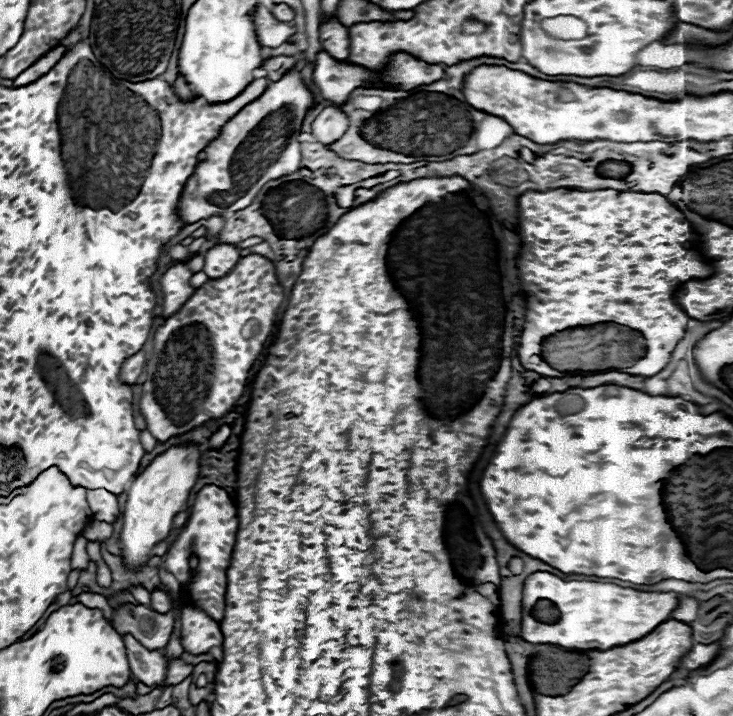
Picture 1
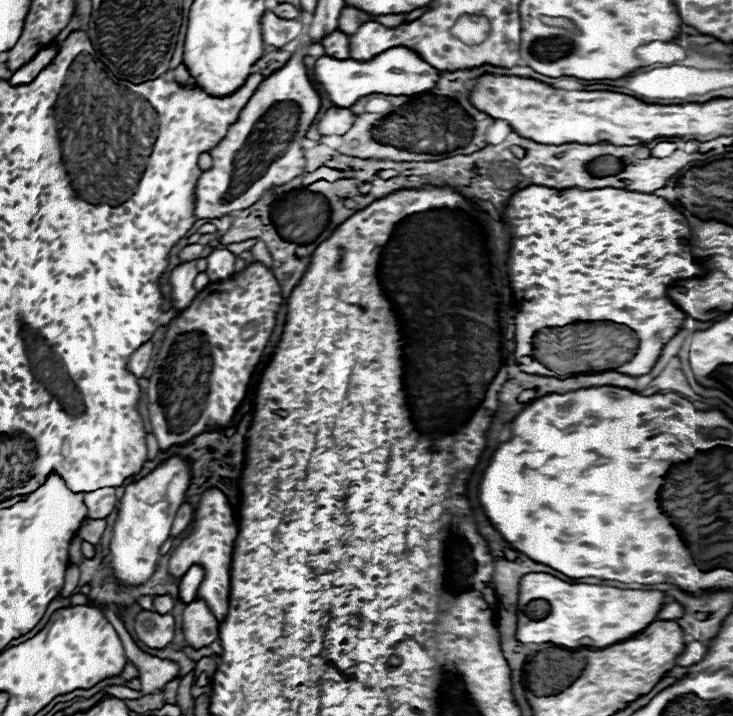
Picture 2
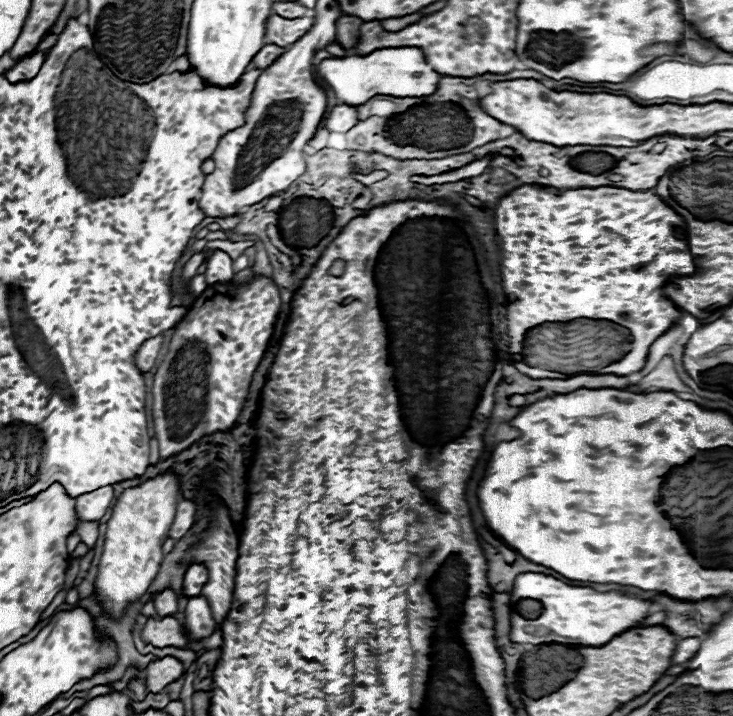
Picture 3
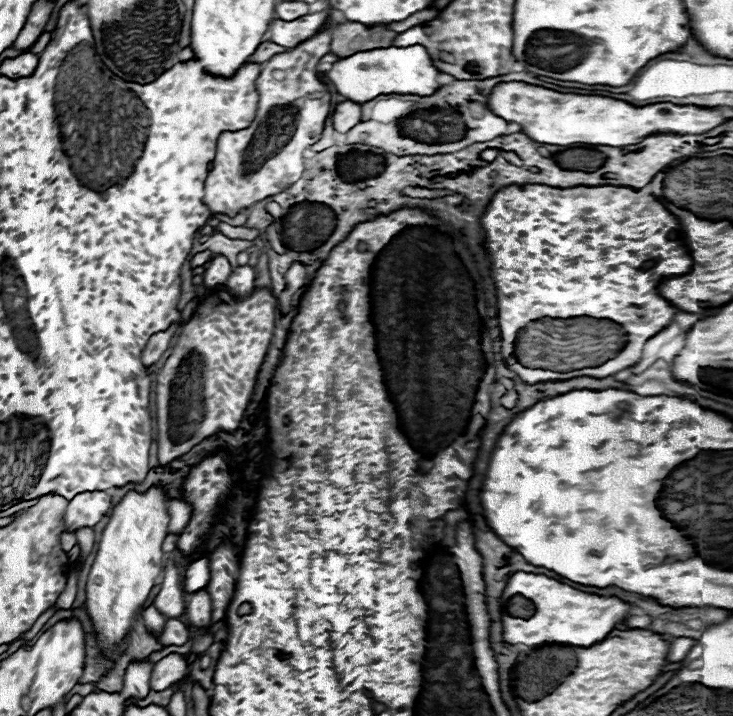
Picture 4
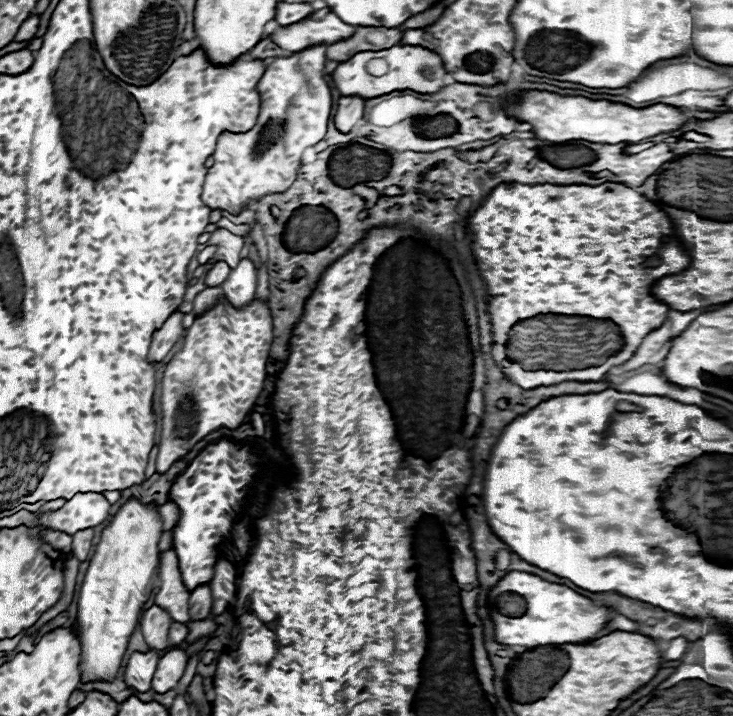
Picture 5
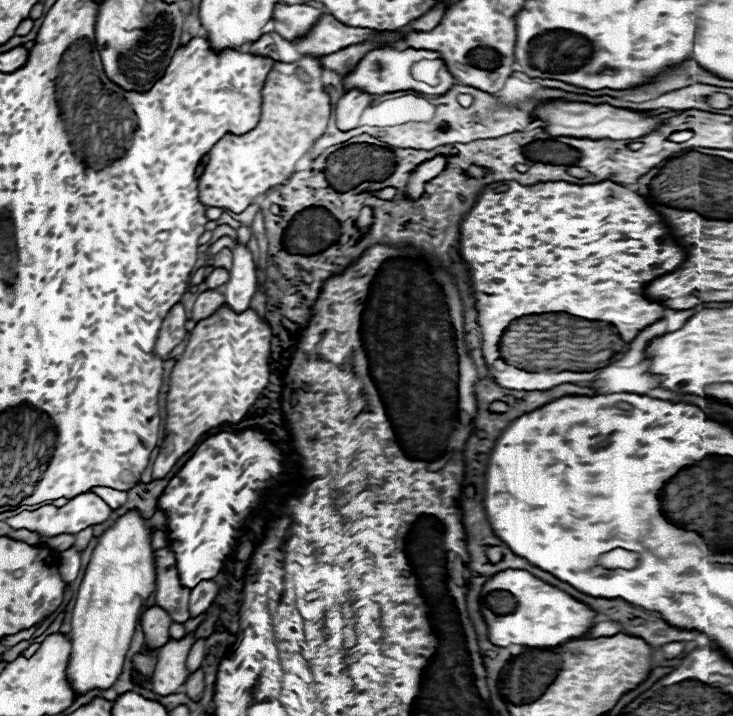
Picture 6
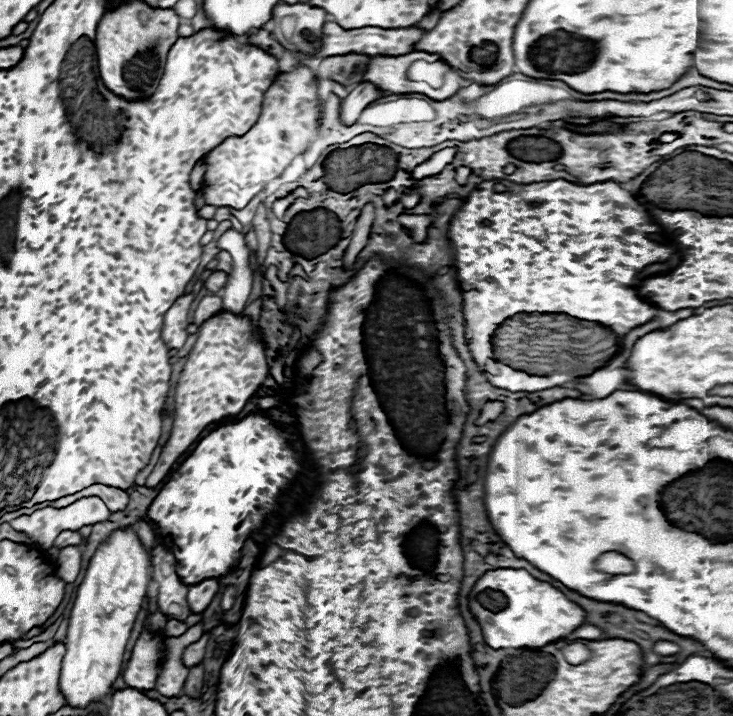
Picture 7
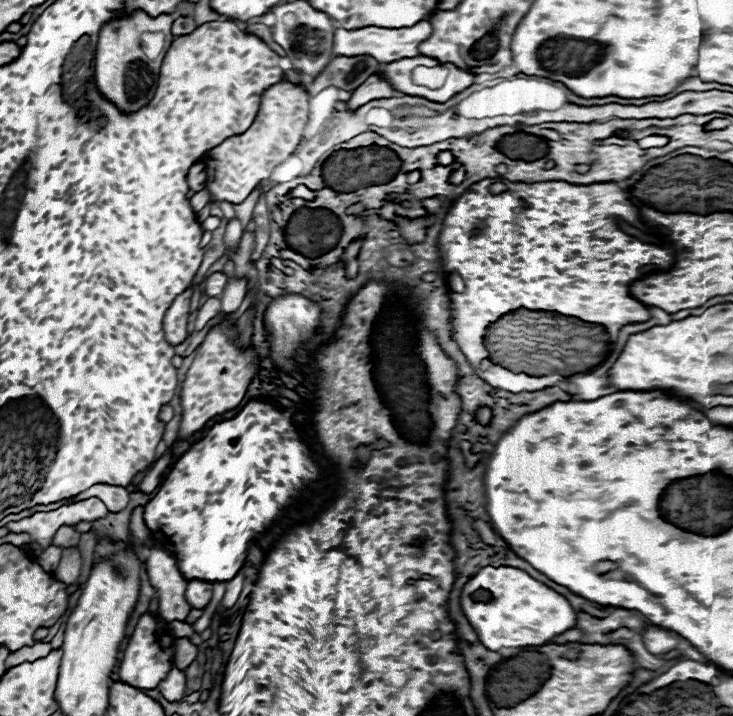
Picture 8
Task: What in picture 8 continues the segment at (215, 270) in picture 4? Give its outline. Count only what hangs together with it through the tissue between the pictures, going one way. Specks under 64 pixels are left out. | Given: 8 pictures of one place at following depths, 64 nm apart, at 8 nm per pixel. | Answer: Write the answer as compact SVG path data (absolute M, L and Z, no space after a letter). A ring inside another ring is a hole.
M214 272L214 274L208 276L206 286L204 286L204 292L206 292L210 298L220 296L222 290L224 290L224 286L226 286L226 282L228 282L228 276L226 276L226 274L222 274L222 272Z

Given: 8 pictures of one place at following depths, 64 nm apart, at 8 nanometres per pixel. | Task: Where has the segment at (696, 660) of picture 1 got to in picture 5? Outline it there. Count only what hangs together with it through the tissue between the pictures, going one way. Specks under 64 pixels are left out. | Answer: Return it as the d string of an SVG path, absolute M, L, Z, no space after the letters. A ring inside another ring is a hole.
M674 638L664 650L664 658L666 660L680 660L686 654L686 648L688 648L686 638Z

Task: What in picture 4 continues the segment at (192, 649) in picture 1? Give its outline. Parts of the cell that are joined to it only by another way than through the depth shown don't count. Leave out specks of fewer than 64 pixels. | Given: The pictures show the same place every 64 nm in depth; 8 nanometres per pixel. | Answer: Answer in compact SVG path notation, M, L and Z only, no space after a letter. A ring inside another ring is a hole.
M206 590L194 592L188 596L188 608L186 608L188 624L196 628L208 628L210 626L210 596Z

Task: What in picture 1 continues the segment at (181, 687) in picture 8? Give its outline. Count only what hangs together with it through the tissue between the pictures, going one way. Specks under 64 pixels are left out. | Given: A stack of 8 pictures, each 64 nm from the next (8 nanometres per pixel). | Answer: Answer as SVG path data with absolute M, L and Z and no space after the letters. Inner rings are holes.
M82 592L76 596L76 600L88 608L100 608L107 620L112 620L114 609L108 604L108 600L102 594L94 594L94 592ZM124 636L124 644L132 674L146 686L156 686L156 684L160 686L166 678L166 666L168 666L165 650L148 650L132 636Z

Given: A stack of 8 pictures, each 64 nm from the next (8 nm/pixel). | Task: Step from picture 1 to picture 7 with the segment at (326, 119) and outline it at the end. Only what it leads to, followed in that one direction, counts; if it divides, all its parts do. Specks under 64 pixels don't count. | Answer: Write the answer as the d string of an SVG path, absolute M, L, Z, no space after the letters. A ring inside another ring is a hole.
M358 84L344 100L342 100L342 106L340 106L340 120L342 124L346 126L352 126L360 112L370 104L374 102L378 96L382 96L382 92L378 92L372 84Z

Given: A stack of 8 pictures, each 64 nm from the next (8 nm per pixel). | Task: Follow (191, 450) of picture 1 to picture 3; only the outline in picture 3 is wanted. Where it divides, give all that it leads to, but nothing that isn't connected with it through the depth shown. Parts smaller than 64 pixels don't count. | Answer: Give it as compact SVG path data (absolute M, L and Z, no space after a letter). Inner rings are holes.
M168 470L166 474L158 474L134 488L126 488L116 500L96 576L98 598L112 618L118 618L128 602L138 600L156 578L164 560L162 544L168 538L178 498L180 478L174 474L174 470Z

